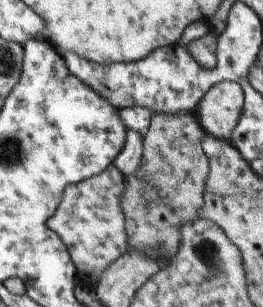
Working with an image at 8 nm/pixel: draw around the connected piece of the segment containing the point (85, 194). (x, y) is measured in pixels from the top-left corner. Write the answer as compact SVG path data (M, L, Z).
M113 163L100 174L67 186L55 215L47 220L48 228L59 235L72 255L79 283L83 286L95 287L107 267L126 252L128 235L120 206L125 190L124 175Z

